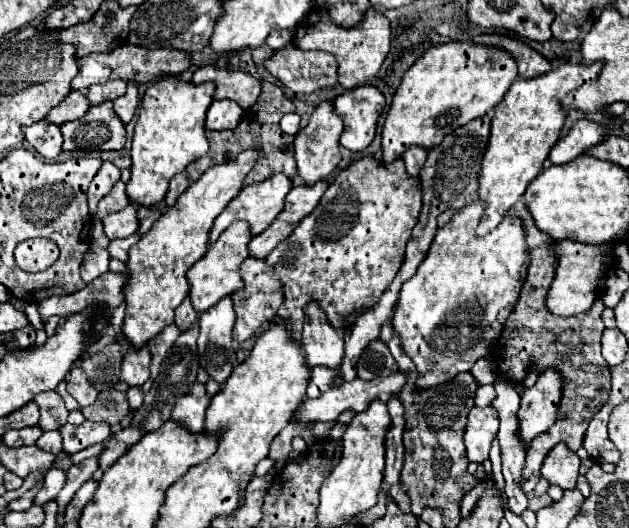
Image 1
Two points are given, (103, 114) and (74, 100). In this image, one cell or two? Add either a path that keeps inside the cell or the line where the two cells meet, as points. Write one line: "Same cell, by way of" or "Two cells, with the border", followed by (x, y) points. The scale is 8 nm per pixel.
Two cells, with the border (60, 126), (68, 121), (82, 118), (91, 105)

